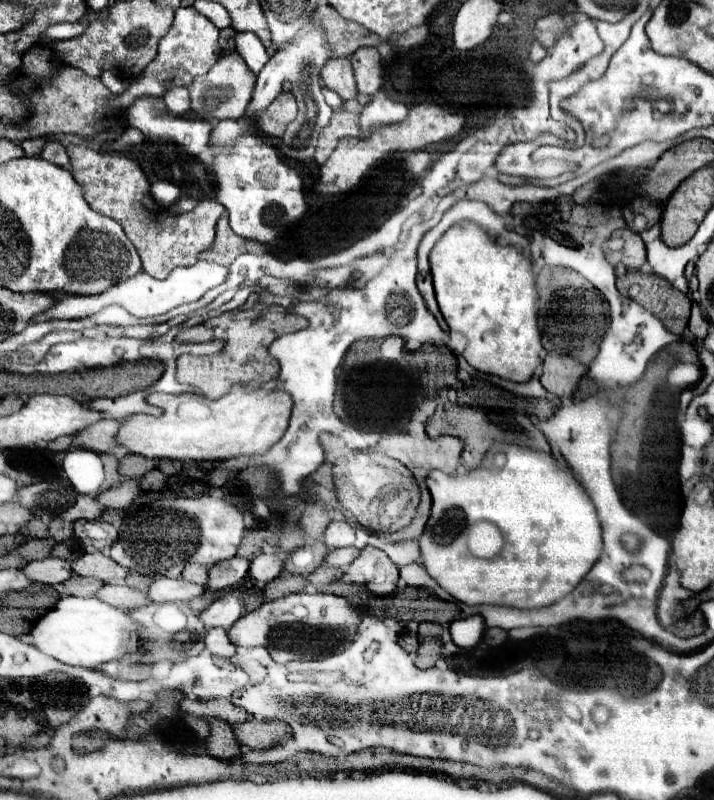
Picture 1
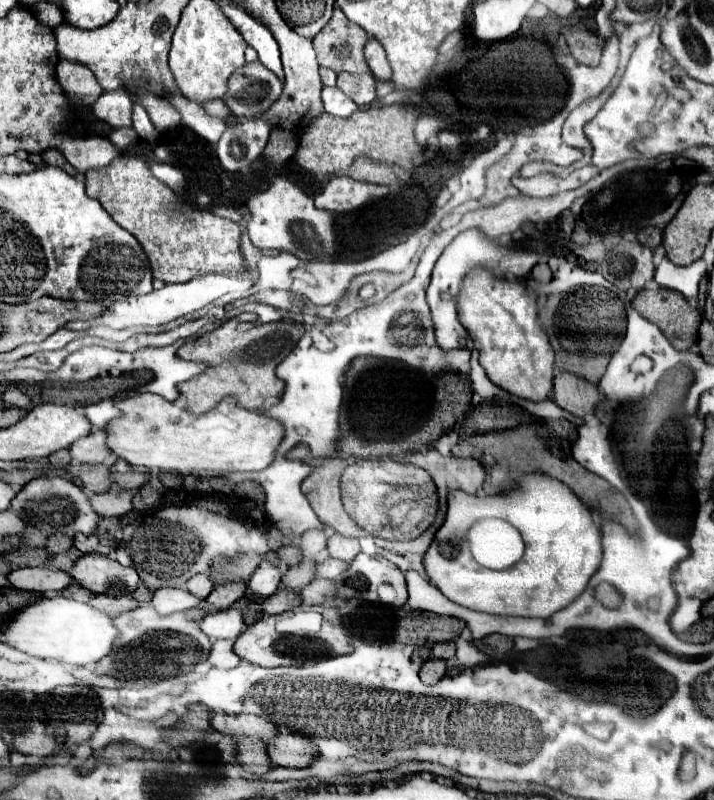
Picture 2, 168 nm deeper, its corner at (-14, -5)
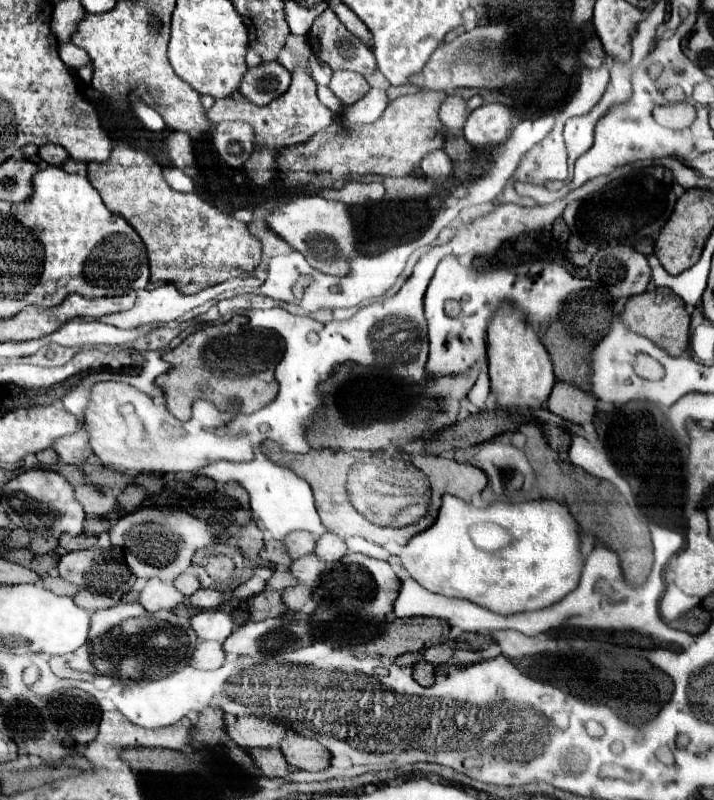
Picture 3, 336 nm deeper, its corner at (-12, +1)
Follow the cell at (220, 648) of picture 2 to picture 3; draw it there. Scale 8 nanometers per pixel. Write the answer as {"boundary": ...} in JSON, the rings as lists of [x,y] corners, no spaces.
{"boundary":[[[203,641],[203,643],[197,645],[189,665],[195,667],[195,669],[209,671],[209,669],[221,667],[223,661],[225,661],[225,653],[221,649],[221,643],[217,643],[217,641]]]}

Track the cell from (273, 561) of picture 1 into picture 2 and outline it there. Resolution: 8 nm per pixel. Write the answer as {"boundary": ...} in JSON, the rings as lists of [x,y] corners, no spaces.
{"boundary":[[[261,563],[259,569],[255,571],[255,575],[249,579],[249,589],[261,597],[269,597],[279,589],[281,583],[281,569],[275,567],[273,563]]]}

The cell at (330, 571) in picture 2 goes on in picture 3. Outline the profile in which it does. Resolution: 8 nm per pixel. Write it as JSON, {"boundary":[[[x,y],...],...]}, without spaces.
{"boundary":[[[305,555],[301,559],[295,559],[289,571],[297,577],[299,583],[311,583],[321,575],[323,563],[315,555]]]}

